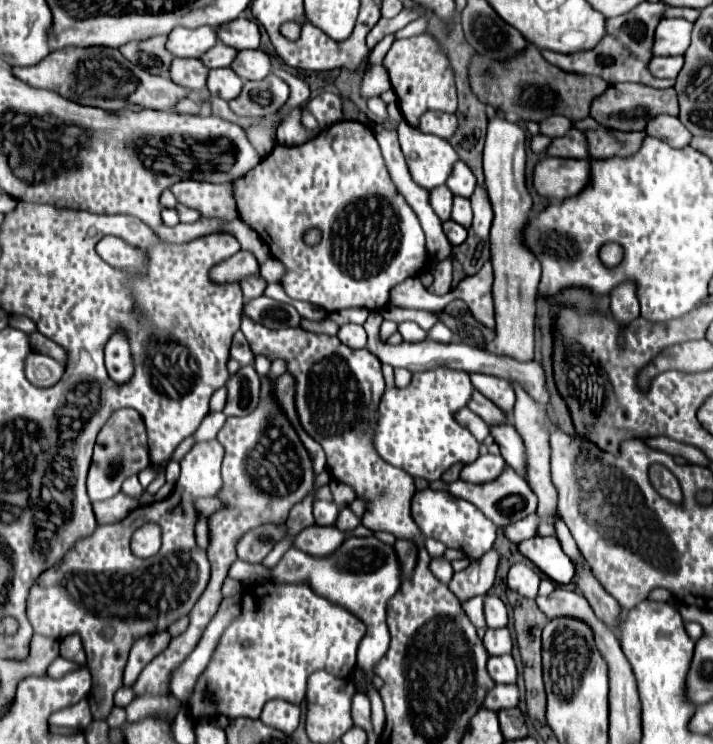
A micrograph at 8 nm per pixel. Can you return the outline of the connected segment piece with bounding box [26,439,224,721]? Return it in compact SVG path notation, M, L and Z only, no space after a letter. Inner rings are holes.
M216 439L206 443L196 443L190 449L190 453L186 453L186 457L180 461L182 473L176 483L176 489L168 499L152 505L142 505L118 523L98 525L92 535L78 539L74 547L64 555L64 559L52 569L44 571L30 587L26 599L26 613L34 633L52 637L56 641L62 641L72 633L80 635L82 639L82 647L86 651L86 665L92 673L90 709L96 721L106 721L114 707L112 695L122 687L122 671L126 667L126 659L132 643L144 635L166 631L172 623L188 615L208 585L210 563L206 551L200 551L194 539L194 525L198 519L198 513L194 509L194 499L214 497L222 489L222 477L220 477L222 457L224 457L224 447ZM148 521L154 521L162 527L162 547L154 557L140 559L130 551L130 537L138 527L142 527L142 523Z

